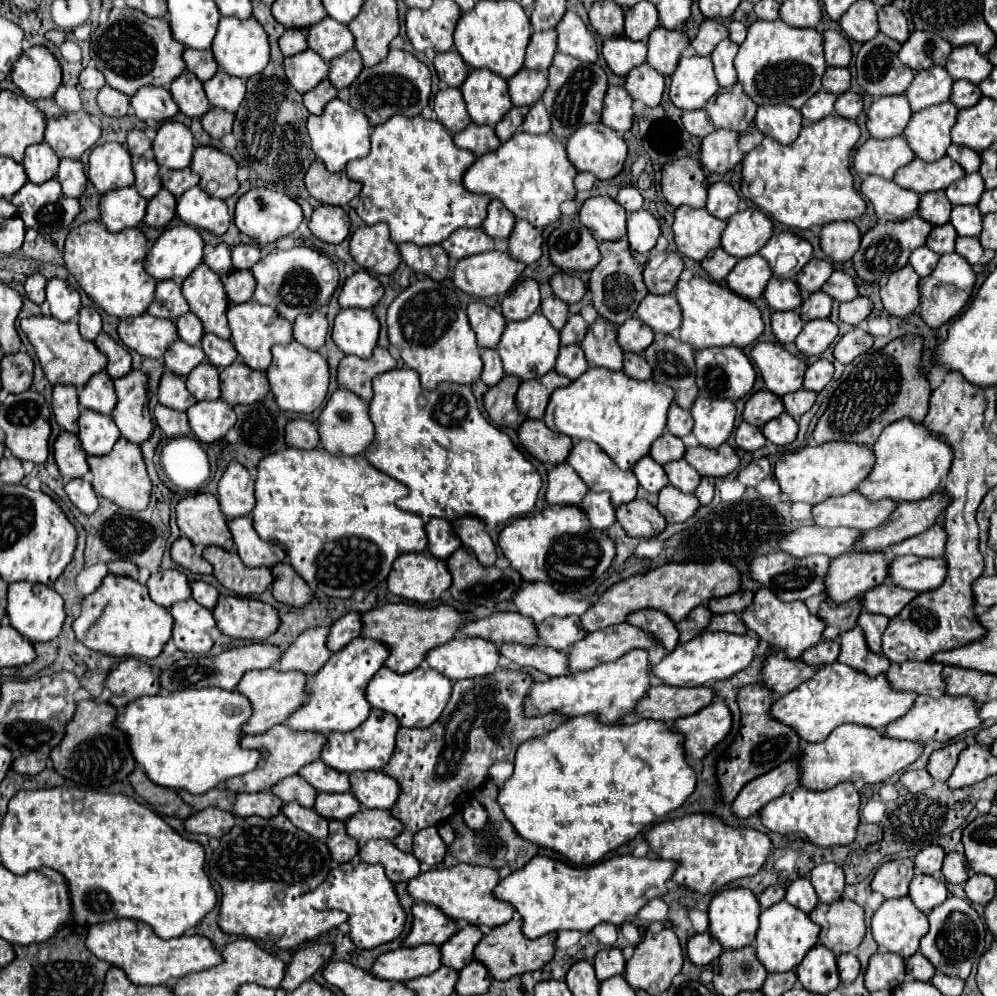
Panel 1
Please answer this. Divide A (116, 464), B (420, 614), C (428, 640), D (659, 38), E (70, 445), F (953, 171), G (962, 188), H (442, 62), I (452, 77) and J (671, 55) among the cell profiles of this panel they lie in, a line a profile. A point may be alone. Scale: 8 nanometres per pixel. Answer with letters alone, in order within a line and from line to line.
A
B C
D J
E
F
G
H I

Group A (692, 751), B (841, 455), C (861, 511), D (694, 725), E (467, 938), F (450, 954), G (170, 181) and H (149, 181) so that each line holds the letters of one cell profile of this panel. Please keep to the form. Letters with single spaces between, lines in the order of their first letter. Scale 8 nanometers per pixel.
A D
B
C
E F
G
H

